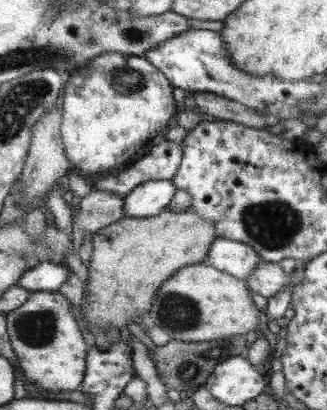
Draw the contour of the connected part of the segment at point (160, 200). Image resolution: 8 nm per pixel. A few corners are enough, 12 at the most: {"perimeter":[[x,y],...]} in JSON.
{"perimeter":[[170,180],[138,184],[122,198],[122,216],[150,218],[171,202]]}

